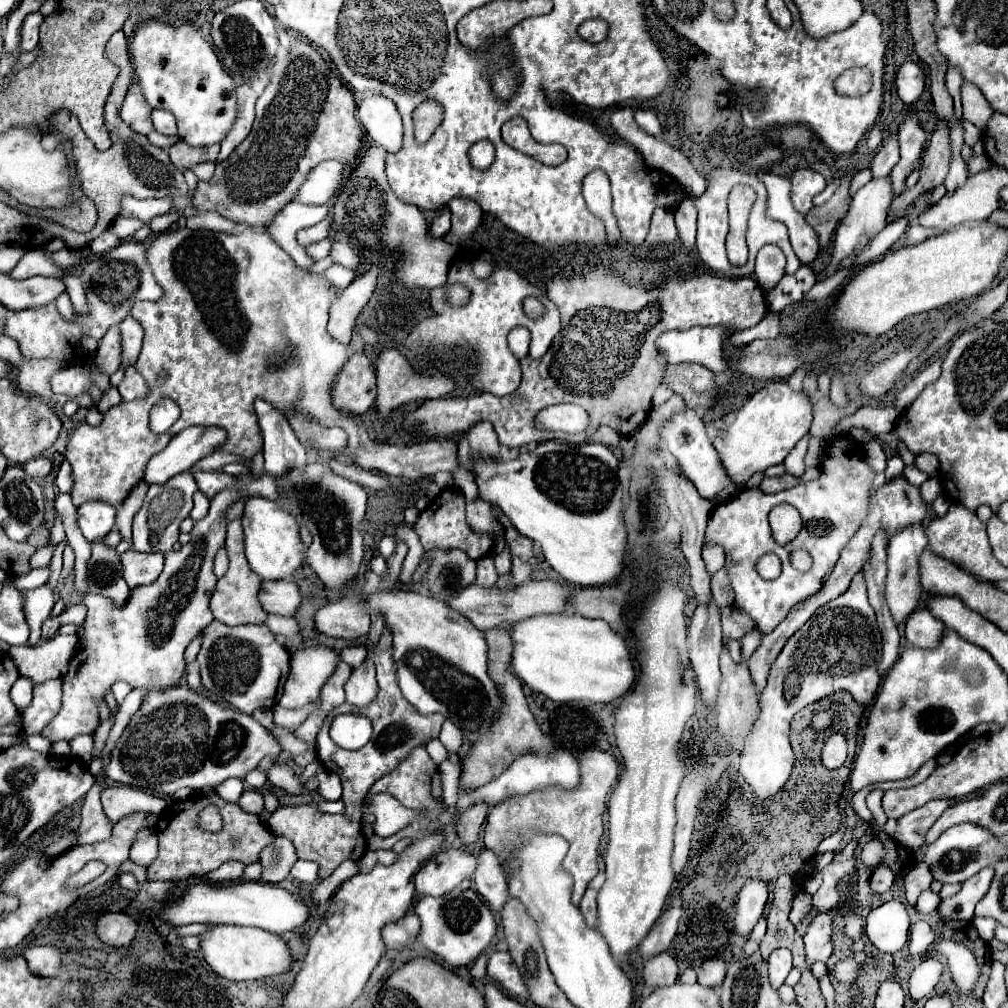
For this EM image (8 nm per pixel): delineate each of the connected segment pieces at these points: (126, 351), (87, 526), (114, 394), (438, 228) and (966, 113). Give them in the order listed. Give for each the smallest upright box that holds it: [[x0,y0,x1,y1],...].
[[119,317,143,367],[77,501,115,543],[97,387,121,413],[429,208,451,237],[961,81,993,131]]

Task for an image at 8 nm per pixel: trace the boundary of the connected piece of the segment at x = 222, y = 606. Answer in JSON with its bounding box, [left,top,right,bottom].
[211,519,267,627]

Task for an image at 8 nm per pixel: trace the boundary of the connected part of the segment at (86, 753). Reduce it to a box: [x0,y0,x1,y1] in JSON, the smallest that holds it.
[69,735,93,763]

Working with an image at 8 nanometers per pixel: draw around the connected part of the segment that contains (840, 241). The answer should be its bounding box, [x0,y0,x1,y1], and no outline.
[819,177,893,279]

